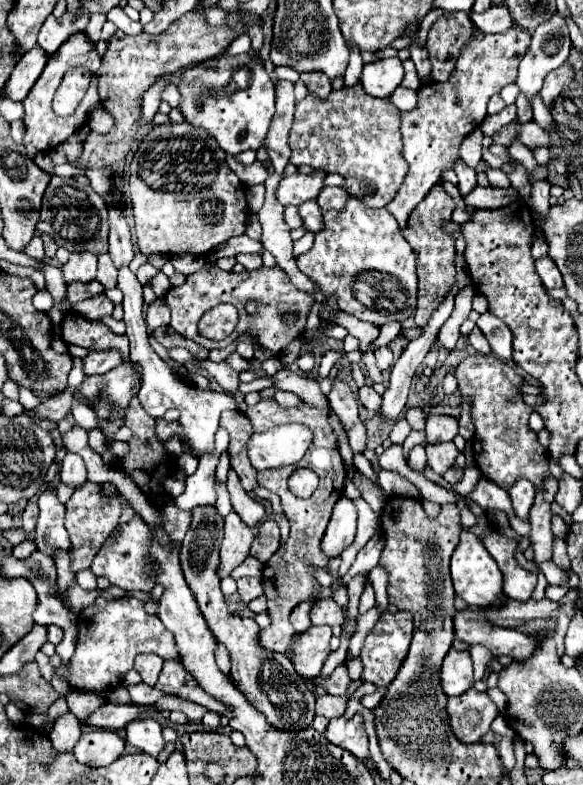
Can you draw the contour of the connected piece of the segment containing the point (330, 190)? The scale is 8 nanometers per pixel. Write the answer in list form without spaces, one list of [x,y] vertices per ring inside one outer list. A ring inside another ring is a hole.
[[[327,186],[317,196],[317,204],[321,206],[321,210],[341,210],[341,208],[345,208],[345,204],[347,204],[349,198],[351,196],[345,192],[345,188]]]

